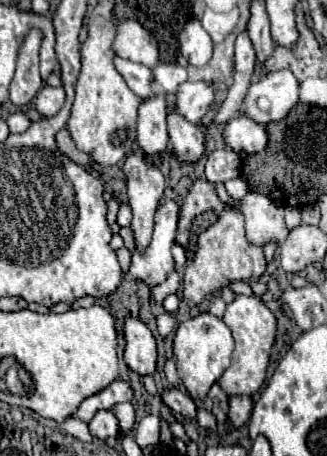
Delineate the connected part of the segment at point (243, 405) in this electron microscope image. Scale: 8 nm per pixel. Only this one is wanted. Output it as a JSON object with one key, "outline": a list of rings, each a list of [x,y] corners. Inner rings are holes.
{"outline":[[[232,396],[230,398],[230,414],[228,414],[232,426],[234,428],[244,426],[252,414],[252,408],[254,408],[254,404],[252,404],[250,396]]]}

